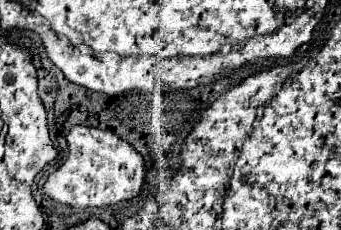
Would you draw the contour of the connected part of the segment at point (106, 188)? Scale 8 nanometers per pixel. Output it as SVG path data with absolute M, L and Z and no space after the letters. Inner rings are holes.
M74 126L66 140L70 146L68 160L54 174L50 174L44 184L44 192L52 200L72 208L98 208L120 204L140 194L148 172L144 158L132 144L108 130L88 126Z

